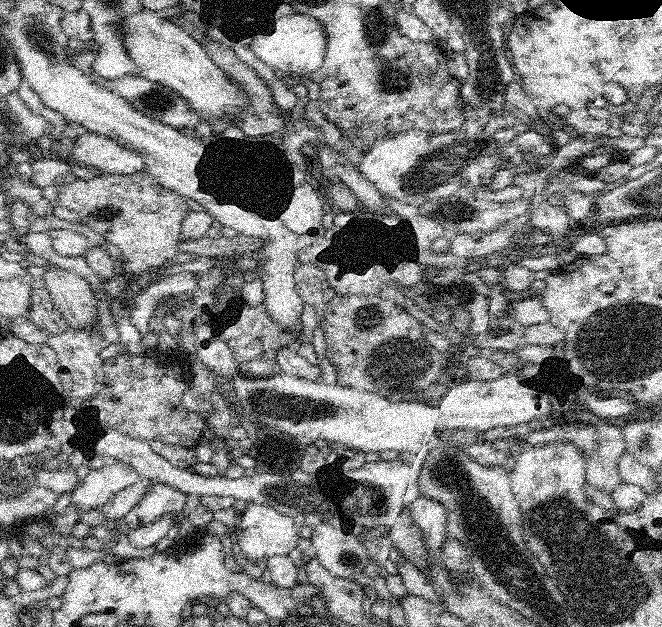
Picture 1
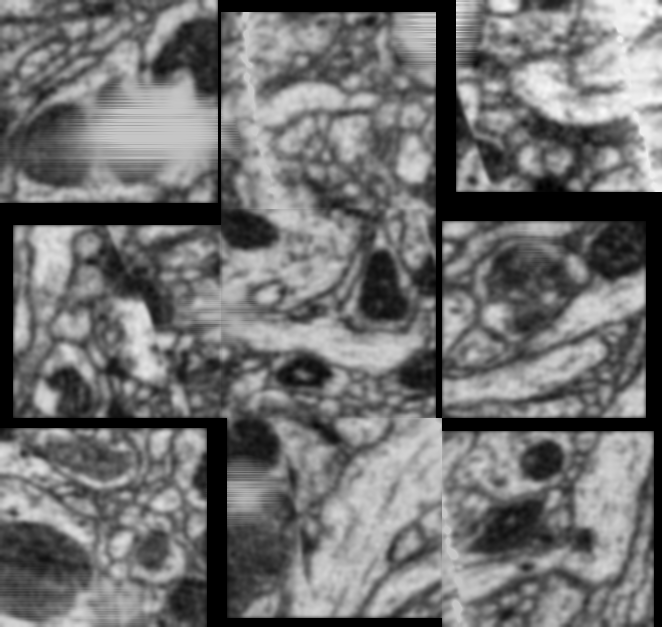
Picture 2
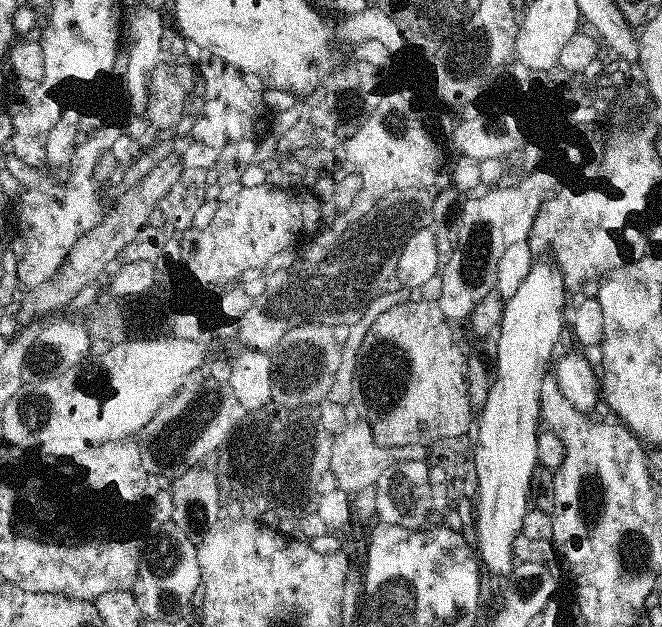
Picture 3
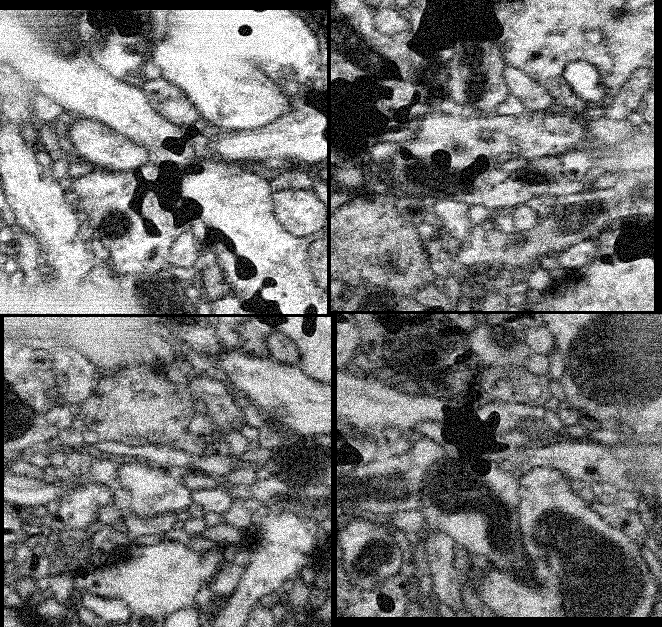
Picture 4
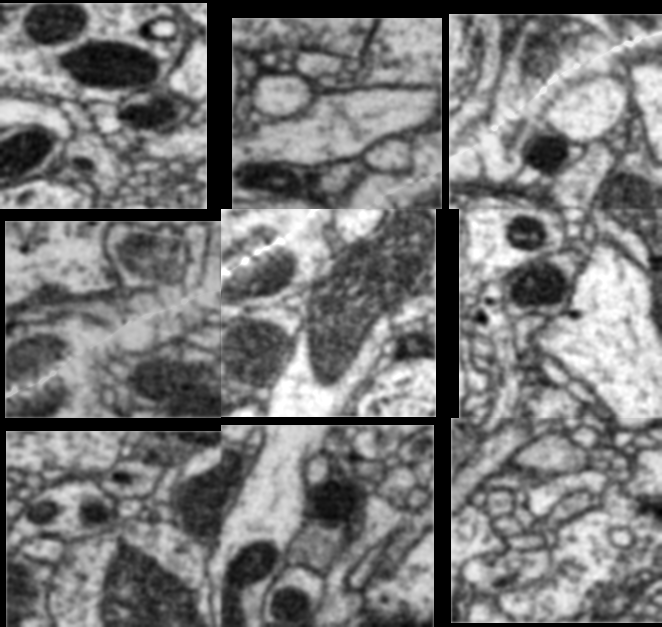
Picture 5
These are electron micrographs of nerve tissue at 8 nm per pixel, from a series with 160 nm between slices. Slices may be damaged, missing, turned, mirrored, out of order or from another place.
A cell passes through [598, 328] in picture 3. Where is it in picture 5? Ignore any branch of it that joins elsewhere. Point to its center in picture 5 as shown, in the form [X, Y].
[312, 65]

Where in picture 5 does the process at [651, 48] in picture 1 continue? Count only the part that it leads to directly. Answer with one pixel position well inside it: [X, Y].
[79, 41]

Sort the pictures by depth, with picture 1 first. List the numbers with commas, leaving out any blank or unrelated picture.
1, 4, 2, 5, 3

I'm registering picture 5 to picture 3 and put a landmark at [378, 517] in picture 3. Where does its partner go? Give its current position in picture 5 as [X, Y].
[137, 285]

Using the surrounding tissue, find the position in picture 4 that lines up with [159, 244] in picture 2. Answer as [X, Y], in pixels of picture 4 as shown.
[290, 419]

